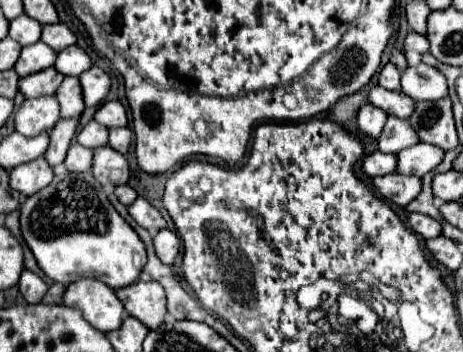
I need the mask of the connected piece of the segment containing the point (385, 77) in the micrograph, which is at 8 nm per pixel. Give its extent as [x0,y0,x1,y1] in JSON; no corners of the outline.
[379,64,401,90]

